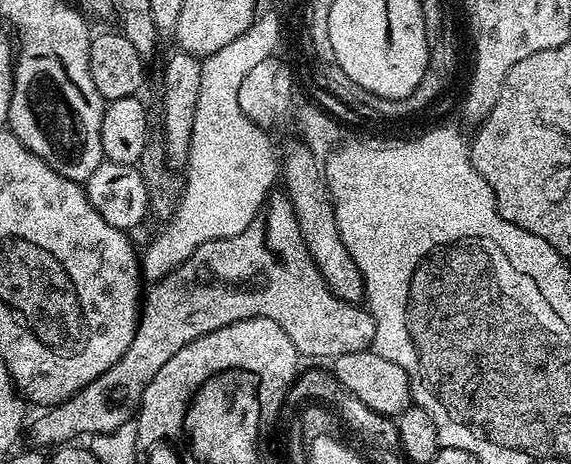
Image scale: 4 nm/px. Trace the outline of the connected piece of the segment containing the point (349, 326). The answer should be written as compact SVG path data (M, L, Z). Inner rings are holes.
M283 192L269 193L254 220L250 220L248 227L238 232L238 236L206 240L181 266L175 266L166 277L147 287L142 298L140 326L134 334L134 340L130 340L130 348L122 352L122 360L98 376L98 380L86 384L86 388L79 390L73 398L45 409L33 422L31 419L30 434L32 430L32 438L37 442L33 443L40 448L59 448L90 434L114 432L114 428L122 428L122 424L135 419L146 386L170 356L200 336L252 317L277 321L279 327L290 336L298 354L305 359L331 360L346 352L362 352L369 349L374 340L376 325L371 313L363 305L344 302L334 296L326 280L322 280L322 272L314 264L302 240L292 202Z

